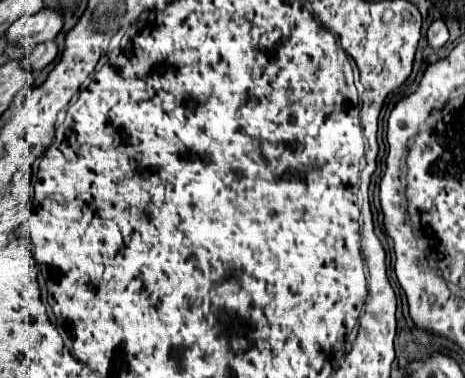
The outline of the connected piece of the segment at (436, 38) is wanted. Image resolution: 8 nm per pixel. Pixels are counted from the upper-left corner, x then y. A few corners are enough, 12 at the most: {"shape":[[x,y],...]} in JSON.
{"shape":[[442,20],[428,28],[428,46],[442,48],[448,42],[448,28]]}

